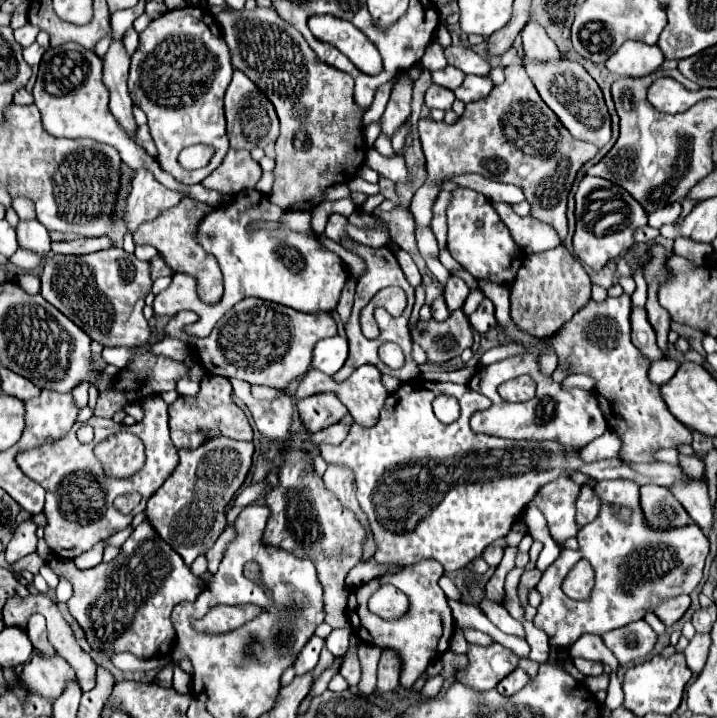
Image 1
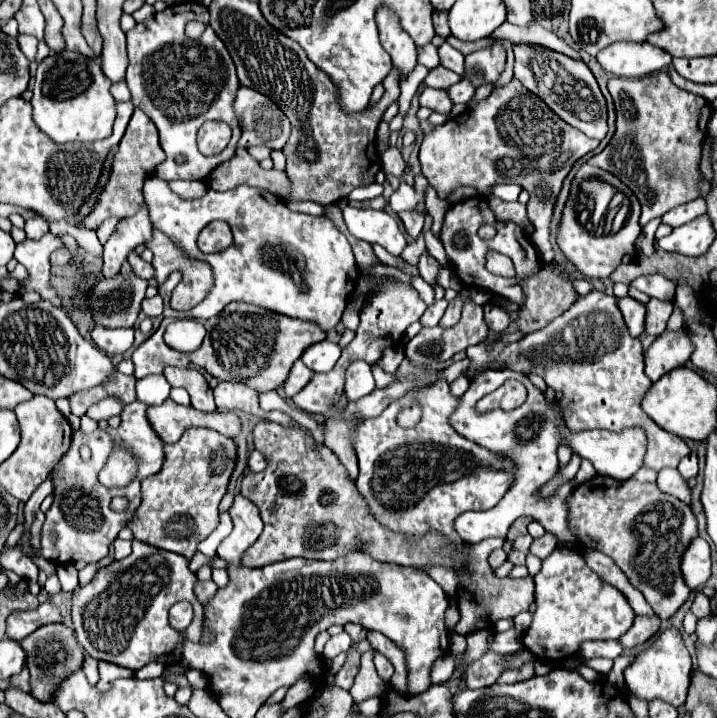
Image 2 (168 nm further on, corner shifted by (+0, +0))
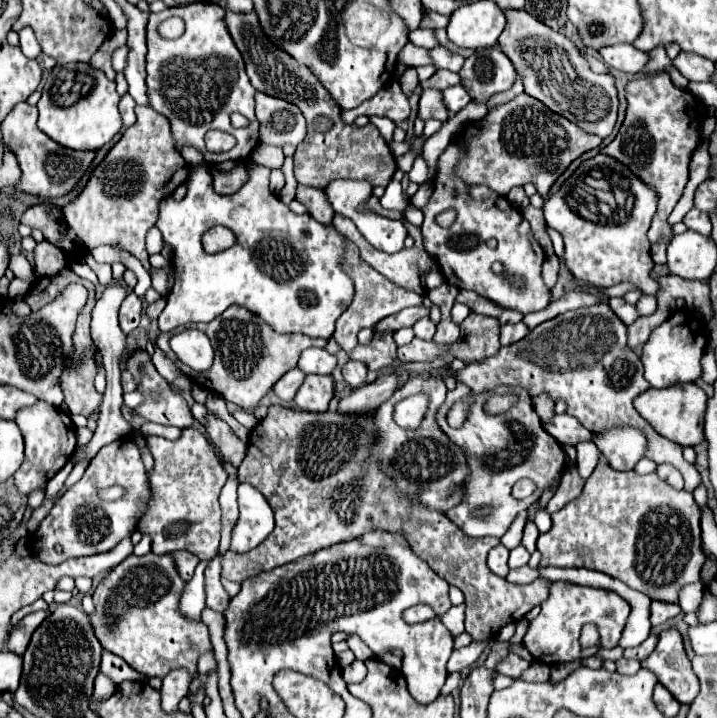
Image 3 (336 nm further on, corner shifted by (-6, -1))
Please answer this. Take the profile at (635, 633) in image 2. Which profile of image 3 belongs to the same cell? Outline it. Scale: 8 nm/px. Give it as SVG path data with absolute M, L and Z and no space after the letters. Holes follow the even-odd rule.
M652 602L650 604L650 624L652 628L664 624L666 620L678 616L682 610L678 604L666 604L666 602Z

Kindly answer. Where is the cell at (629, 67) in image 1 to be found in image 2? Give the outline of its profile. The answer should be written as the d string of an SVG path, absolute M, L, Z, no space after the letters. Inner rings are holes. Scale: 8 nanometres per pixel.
M612 43L598 53L598 63L616 77L646 77L672 65L672 55L650 43Z

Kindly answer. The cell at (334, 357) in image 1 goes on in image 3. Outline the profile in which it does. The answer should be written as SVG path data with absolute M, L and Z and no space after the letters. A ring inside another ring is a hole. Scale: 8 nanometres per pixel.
M308 348L302 352L298 368L306 374L332 374L338 358L330 354L326 348Z

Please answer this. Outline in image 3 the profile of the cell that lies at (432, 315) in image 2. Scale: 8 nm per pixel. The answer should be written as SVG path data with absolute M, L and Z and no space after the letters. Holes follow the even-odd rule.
M430 316L420 318L412 328L414 328L414 334L416 334L418 338L422 338L422 340L432 340L432 336L434 336L434 332L436 332L436 324L430 320Z

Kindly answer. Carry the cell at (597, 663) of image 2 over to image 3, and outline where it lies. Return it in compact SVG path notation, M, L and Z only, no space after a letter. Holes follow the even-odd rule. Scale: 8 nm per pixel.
M624 657L616 661L616 671L622 675L634 675L640 670L640 662Z

